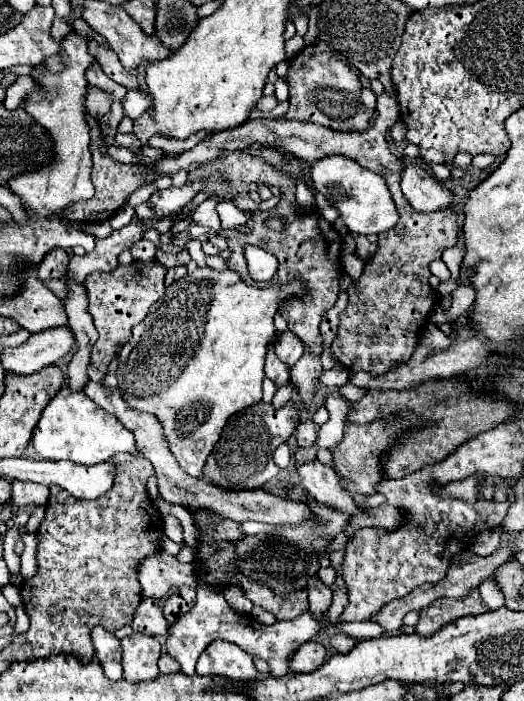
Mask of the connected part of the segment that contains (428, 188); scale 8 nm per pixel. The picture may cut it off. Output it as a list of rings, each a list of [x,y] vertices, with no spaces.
[[[406,163],[402,173],[402,193],[410,207],[418,213],[444,211],[452,203],[452,191],[444,187],[436,177],[432,177],[420,165]]]

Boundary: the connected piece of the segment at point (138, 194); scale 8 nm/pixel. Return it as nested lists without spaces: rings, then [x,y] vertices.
[[[150,183],[150,185],[146,185],[146,187],[140,187],[138,191],[134,191],[134,193],[131,193],[127,200],[127,204],[131,204],[132,207],[137,207],[138,205],[144,203],[152,193],[156,191],[156,185],[154,183]]]

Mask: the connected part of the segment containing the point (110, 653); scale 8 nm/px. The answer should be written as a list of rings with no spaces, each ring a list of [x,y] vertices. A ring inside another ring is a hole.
[[[96,627],[92,631],[92,641],[96,647],[96,657],[104,669],[104,675],[110,681],[118,681],[122,679],[122,649],[120,649],[120,641],[114,637],[114,633]]]

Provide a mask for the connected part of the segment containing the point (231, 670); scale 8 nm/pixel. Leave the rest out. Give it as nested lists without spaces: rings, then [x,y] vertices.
[[[214,641],[208,645],[196,663],[196,673],[212,677],[222,675],[232,681],[254,681],[258,677],[252,657],[228,641]]]

